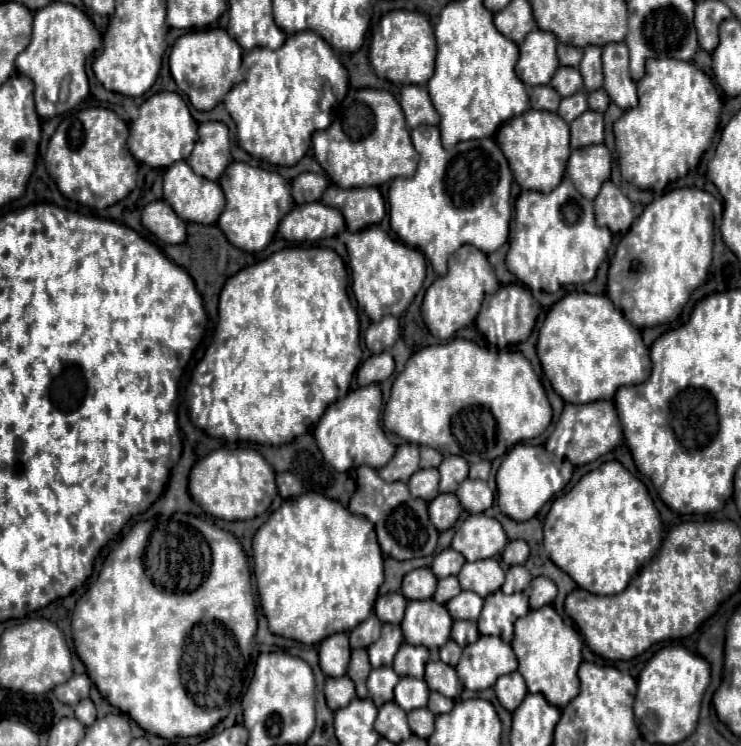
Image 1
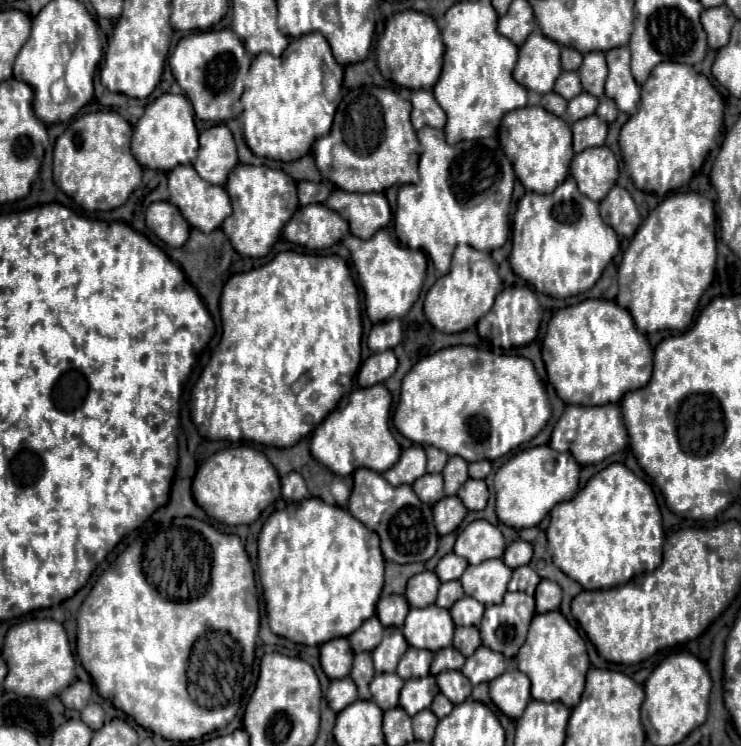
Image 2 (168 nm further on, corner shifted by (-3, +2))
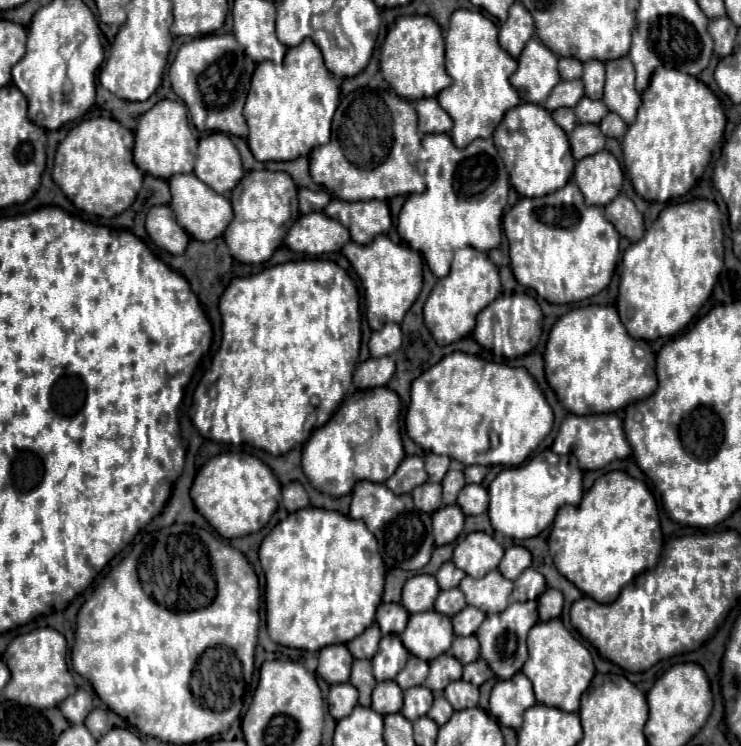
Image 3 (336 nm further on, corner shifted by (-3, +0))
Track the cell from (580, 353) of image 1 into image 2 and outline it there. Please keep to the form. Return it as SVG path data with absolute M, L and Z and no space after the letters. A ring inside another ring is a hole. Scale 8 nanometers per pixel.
M584 300L558 310L548 324L542 342L542 358L548 370L548 380L556 388L556 394L566 404L578 406L618 404L626 392L646 386L652 376L652 346L648 344L646 334L632 324L632 316L628 316L624 308L610 300Z

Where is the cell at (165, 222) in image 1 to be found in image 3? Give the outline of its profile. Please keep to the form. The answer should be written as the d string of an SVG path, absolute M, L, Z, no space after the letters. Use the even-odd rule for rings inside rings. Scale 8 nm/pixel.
M152 206L146 216L146 230L152 242L170 254L184 254L190 242L188 232L178 226L170 206Z

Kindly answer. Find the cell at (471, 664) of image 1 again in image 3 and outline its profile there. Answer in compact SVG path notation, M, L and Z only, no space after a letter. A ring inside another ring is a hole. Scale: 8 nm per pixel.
M478 658L476 662L470 662L464 666L464 676L462 676L466 682L472 682L476 686L480 686L482 682L494 678L492 674L492 668L484 662L484 658Z

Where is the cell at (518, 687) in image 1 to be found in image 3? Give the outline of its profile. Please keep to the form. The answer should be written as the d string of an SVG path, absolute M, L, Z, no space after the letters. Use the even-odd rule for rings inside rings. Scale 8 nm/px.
M514 674L510 680L498 680L490 694L490 714L508 728L518 730L522 726L522 714L536 704L532 682L522 674Z

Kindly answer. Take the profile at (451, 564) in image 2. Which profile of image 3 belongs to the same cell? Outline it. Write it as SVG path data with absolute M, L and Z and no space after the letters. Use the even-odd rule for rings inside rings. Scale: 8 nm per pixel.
M452 562L442 564L440 570L436 572L436 580L438 580L438 586L440 586L442 590L448 590L448 588L458 586L464 576L466 576L466 574L464 574L460 568L456 568Z

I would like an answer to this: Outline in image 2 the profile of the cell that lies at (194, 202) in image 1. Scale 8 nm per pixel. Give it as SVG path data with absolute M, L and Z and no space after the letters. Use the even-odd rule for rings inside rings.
M176 166L172 172L168 172L168 190L170 190L170 204L178 206L182 216L190 222L192 228L200 232L212 232L222 226L222 222L232 214L232 206L228 200L228 194L222 186L212 186L204 180L200 180L198 172L190 166Z

